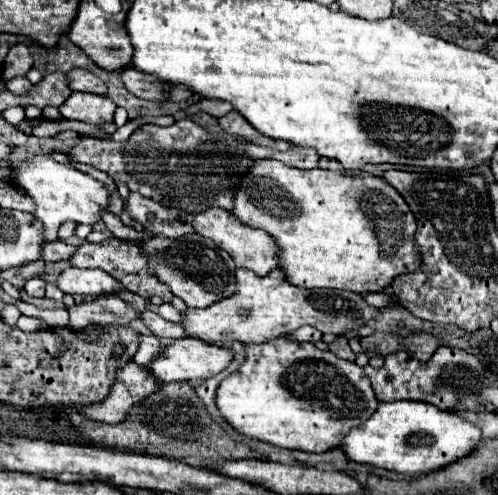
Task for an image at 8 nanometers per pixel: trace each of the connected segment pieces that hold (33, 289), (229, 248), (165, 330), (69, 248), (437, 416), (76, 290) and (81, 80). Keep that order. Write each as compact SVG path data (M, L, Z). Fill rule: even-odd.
M32 278L26 282L24 290L28 292L28 296L34 296L34 298L44 298L44 286L46 282L42 278Z
M208 208L204 212L194 214L194 230L202 236L212 238L214 244L218 244L222 250L226 250L232 256L236 268L246 268L246 270L256 272L258 276L266 276L278 266L276 248L274 248L276 242L264 230L256 230L256 228L240 224L228 210Z
M144 310L144 312L140 312L140 320L146 324L146 328L154 334L154 336L166 336L166 338L182 338L182 336L186 336L186 332L184 332L184 328L180 326L180 324L174 324L174 322L168 322L168 320L164 320L164 318L160 318L158 314L154 314L154 312L148 312L148 310Z
M62 240L56 242L44 242L42 244L42 258L46 262L60 262L60 260L68 260L68 256L76 250L76 246L66 244Z
M380 402L364 424L342 436L342 450L352 462L418 476L470 454L478 442L480 428L462 420L456 412L442 412L422 402Z
M66 268L58 278L58 288L66 294L82 294L82 296L108 296L118 294L122 284L114 280L110 274L98 268Z
M72 70L66 74L68 76L68 84L72 90L80 90L80 92L90 92L90 94L106 94L108 88L106 84L92 72L86 70Z

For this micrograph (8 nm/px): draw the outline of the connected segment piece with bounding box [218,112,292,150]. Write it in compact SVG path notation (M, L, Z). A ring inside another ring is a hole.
M230 112L230 114L222 116L222 118L218 118L218 124L220 124L220 128L224 132L234 134L234 136L242 136L246 142L252 142L252 144L258 144L258 146L270 146L270 148L276 148L276 150L288 150L292 146L290 142L274 140L274 138L268 138L268 136L260 134L238 112Z

